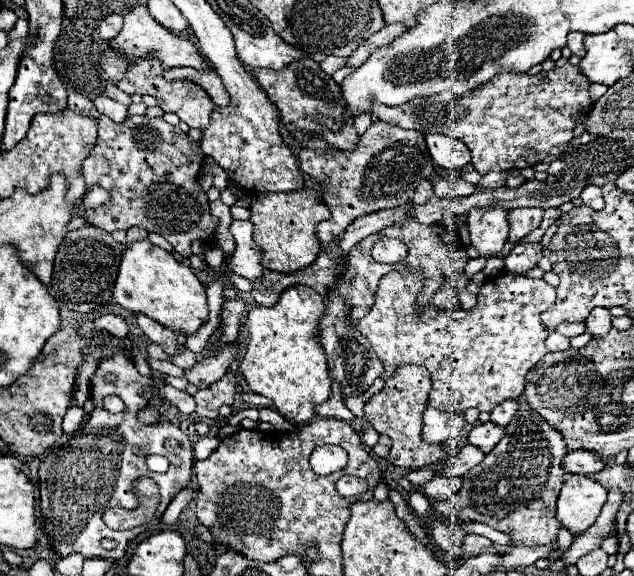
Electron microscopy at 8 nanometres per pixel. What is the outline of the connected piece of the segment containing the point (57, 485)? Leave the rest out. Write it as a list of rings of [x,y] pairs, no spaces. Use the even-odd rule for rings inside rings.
[[[116,354],[110,360],[102,360],[98,364],[96,374],[92,376],[92,398],[96,402],[94,412],[90,414],[88,422],[72,434],[72,440],[62,444],[60,448],[52,450],[40,464],[40,508],[44,516],[44,530],[50,536],[50,542],[54,550],[64,558],[72,552],[80,552],[84,558],[110,558],[120,560],[126,552],[126,546],[132,538],[146,532],[148,526],[136,526],[126,532],[110,530],[102,522],[102,514],[106,508],[126,508],[134,510],[138,506],[138,500],[132,492],[132,480],[138,476],[150,476],[160,486],[160,508],[158,516],[166,510],[170,500],[180,492],[188,482],[192,474],[192,444],[186,434],[180,432],[178,426],[160,420],[158,424],[146,426],[138,420],[138,410],[148,406],[148,400],[140,396],[142,388],[154,388],[152,376],[140,376],[134,364],[128,356]],[[108,374],[114,376],[112,382],[108,382]],[[106,396],[118,396],[124,400],[126,410],[112,414],[104,408]],[[168,438],[174,438],[182,444],[182,450],[178,454],[170,454],[164,448],[164,442]],[[150,454],[162,454],[170,460],[170,468],[166,474],[154,474],[146,468],[146,456]],[[102,538],[116,540],[114,550],[104,550],[100,546]]]

